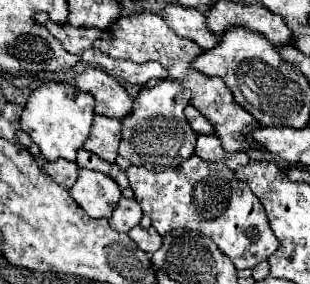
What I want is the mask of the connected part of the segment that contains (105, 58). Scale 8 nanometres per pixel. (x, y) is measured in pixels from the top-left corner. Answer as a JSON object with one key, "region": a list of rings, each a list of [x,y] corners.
{"region":[[[96,52],[92,58],[92,64],[100,66],[102,70],[106,70],[116,80],[136,84],[136,86],[142,86],[152,78],[166,78],[168,76],[166,70],[158,62],[136,64],[132,60],[116,60],[104,52]]]}

